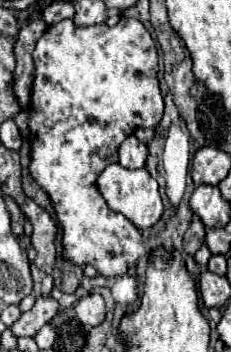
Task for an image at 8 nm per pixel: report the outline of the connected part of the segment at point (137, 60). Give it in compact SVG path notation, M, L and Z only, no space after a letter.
M73 19L51 25L35 45L35 79L29 105L29 131L31 131L31 163L29 173L51 197L57 219L63 231L63 257L85 267L91 263L97 273L117 277L127 273L141 255L145 245L141 231L123 215L111 211L97 191L97 177L101 171L117 161L117 147L135 129L153 129L163 117L163 101L157 83L157 49L139 19L121 19L115 27L105 23L79 27Z

